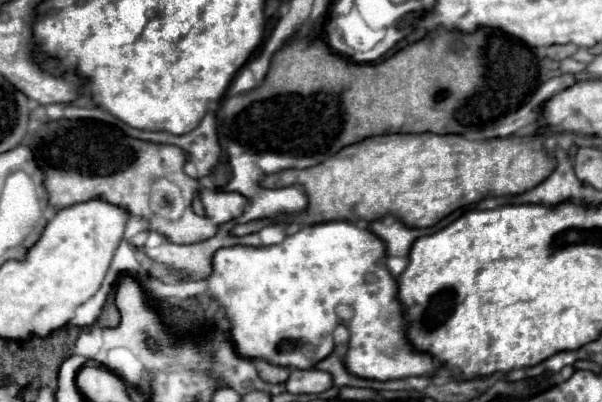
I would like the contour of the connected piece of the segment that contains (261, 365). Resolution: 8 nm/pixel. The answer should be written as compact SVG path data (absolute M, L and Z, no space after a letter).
M256 360L256 368L262 376L262 380L270 382L270 384L280 384L280 382L286 382L288 380L288 374L290 374L290 368L282 368L282 366L274 366L266 360Z

